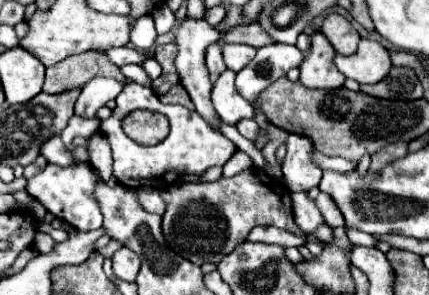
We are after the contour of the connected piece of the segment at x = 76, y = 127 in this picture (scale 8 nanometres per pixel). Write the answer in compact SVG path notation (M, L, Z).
M72 116L72 118L70 118L70 122L68 122L68 126L64 128L64 132L62 132L60 136L62 136L64 144L66 144L66 146L70 146L70 144L72 144L72 140L74 140L76 136L90 138L90 136L94 134L94 130L98 128L98 124L100 124L100 120L84 120L84 118Z

